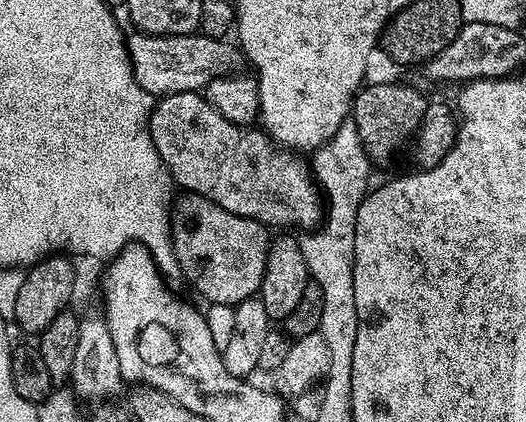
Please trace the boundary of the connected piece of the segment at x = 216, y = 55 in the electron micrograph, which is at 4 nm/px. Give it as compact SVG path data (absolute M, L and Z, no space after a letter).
M134 32L131 35L126 38L126 53L134 79L140 84L140 88L144 88L144 92L155 96L192 90L205 91L206 85L212 80L224 78L227 74L239 73L244 66L244 55L233 41L209 38L201 32L192 34Z

